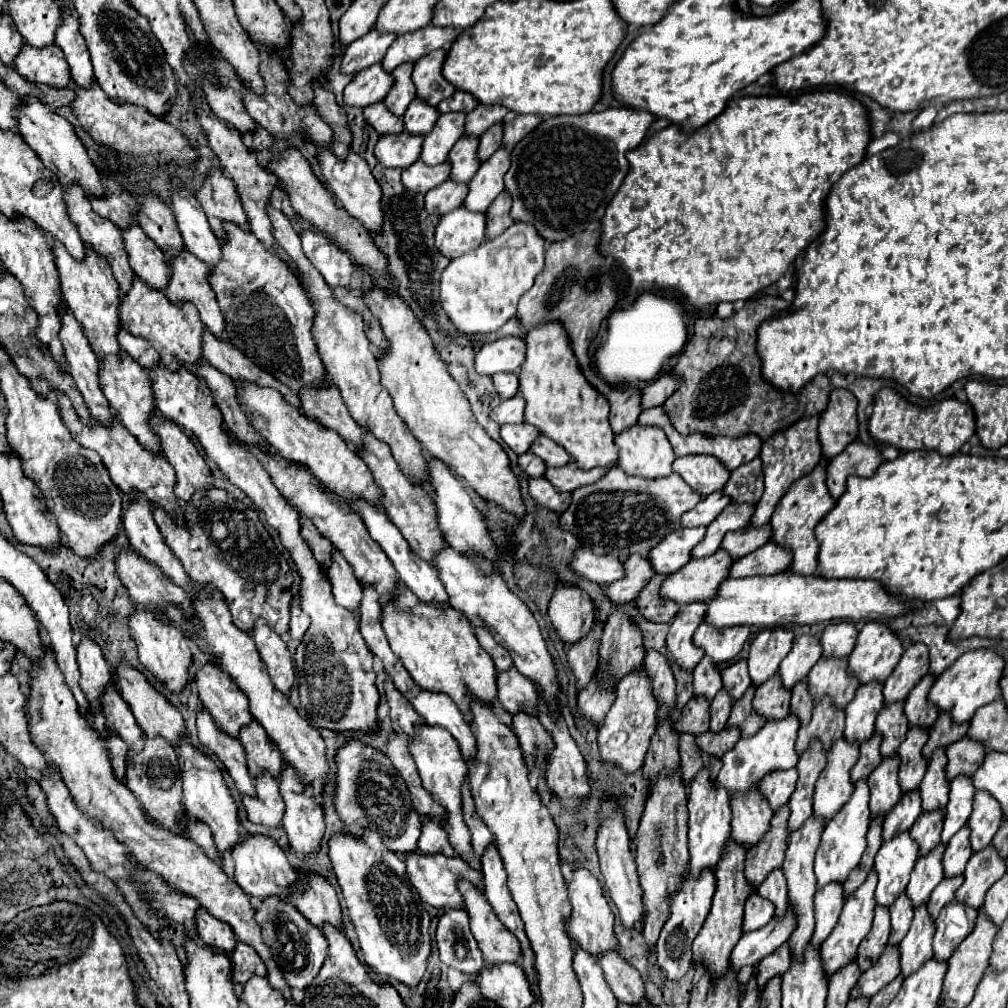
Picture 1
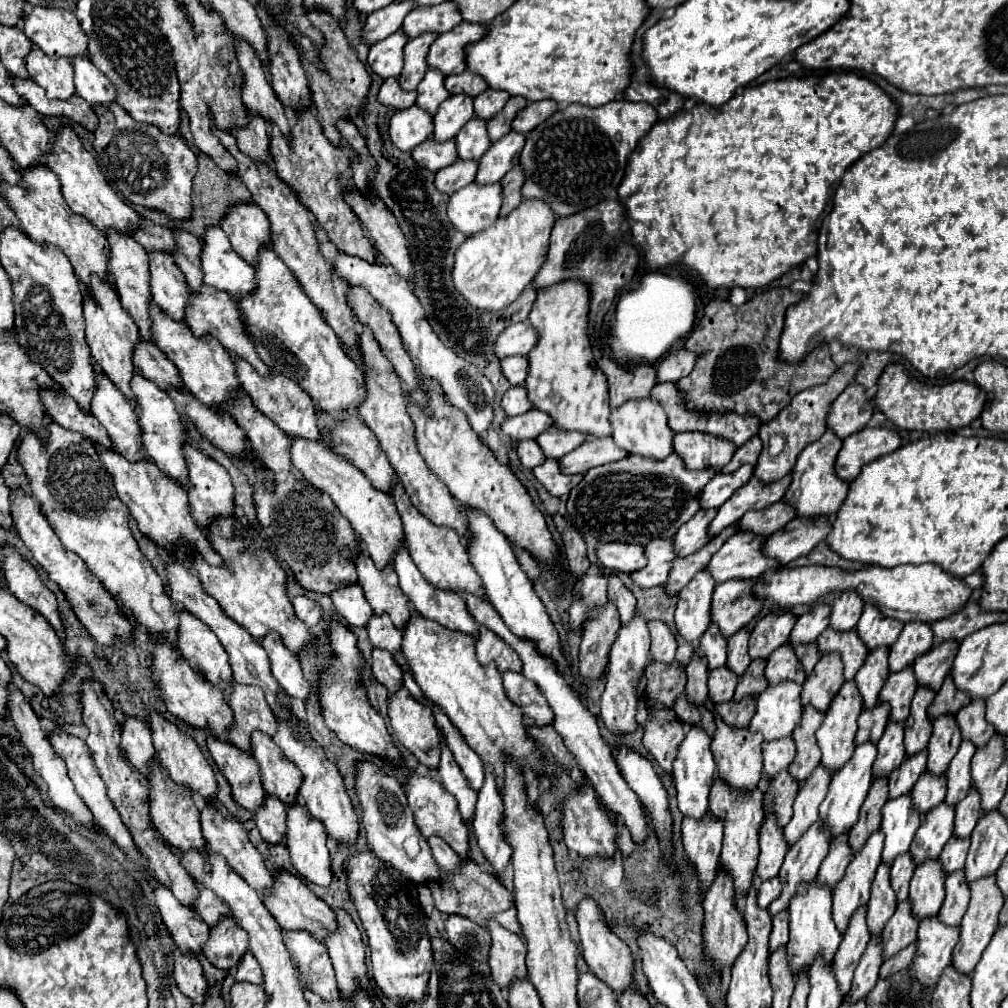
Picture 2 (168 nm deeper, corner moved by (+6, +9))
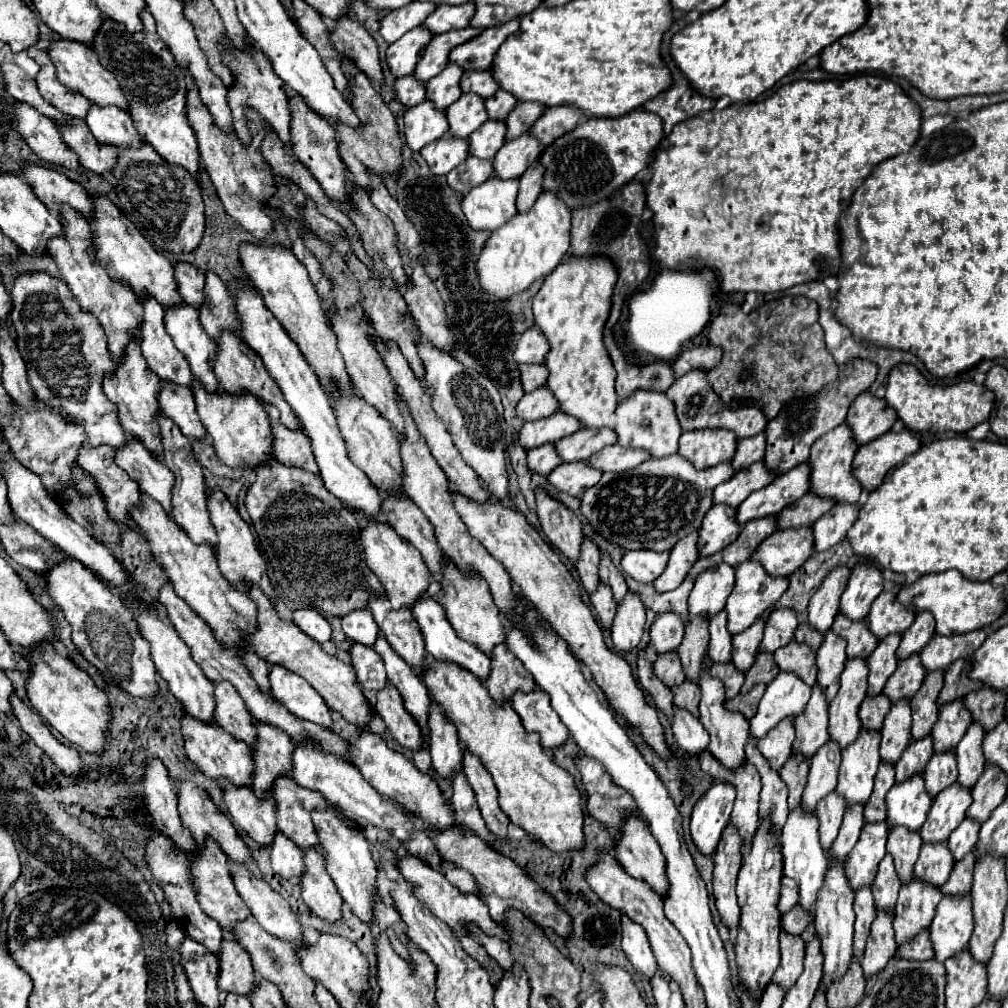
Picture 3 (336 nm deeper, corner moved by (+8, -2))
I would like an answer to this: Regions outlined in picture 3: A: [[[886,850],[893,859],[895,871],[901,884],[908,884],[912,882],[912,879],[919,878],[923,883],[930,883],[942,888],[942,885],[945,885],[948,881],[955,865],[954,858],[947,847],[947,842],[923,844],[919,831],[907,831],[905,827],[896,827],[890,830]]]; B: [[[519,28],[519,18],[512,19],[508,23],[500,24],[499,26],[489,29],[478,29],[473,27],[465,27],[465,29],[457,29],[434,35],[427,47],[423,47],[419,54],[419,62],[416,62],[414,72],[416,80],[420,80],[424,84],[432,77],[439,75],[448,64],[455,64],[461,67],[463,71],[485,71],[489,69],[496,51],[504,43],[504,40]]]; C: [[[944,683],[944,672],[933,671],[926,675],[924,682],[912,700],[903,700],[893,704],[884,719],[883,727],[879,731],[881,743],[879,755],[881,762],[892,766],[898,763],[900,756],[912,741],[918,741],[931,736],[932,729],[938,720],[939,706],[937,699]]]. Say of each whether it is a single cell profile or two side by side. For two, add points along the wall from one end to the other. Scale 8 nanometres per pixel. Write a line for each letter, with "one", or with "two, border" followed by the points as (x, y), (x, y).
A: two, border (923, 844), (920, 847), (913, 868), (915, 877)
B: two, border (481, 30), (478, 34), (455, 46), (447, 54), (449, 63)
C: two, border (909, 700), (911, 716), (910, 735), (913, 740)

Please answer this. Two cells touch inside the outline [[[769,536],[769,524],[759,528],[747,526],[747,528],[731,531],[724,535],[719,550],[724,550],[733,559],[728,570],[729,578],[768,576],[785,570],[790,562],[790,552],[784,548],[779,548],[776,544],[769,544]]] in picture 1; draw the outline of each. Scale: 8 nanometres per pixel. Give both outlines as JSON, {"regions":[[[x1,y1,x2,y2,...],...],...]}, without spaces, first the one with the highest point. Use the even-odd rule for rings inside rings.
{"regions":[[[747,526,740,530,731,531,724,535,719,550,724,550,731,559,744,557,769,543,770,526,755,528]],[[765,543,759,549,731,563,729,578,739,579,781,573,790,562,790,552,776,544]]]}

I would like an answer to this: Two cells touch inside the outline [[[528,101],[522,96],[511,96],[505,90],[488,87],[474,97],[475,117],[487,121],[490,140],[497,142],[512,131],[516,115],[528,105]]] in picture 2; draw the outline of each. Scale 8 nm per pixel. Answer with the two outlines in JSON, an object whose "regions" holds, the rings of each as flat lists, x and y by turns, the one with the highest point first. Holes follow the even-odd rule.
{"regions":[[[488,87,484,92,474,97,475,117,486,121,490,120,502,111,510,97,511,94,505,90,493,90]],[[511,96,502,111,487,121,487,129,492,143,497,142,512,131,516,115,528,105,528,101,522,96]]]}

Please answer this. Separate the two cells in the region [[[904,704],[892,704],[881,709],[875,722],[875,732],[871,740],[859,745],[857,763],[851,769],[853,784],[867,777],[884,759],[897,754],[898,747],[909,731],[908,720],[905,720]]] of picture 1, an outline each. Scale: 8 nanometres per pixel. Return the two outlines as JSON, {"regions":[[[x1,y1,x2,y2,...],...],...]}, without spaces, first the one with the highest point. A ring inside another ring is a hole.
{"regions":[[[892,704,881,709,875,722,875,732,881,735,880,753,882,760,897,754,898,747,909,731,905,720,904,704]],[[872,735,871,740,859,745,857,763,851,769,851,782,853,784,860,780,867,780,867,777,883,761,880,753,881,735]]]}

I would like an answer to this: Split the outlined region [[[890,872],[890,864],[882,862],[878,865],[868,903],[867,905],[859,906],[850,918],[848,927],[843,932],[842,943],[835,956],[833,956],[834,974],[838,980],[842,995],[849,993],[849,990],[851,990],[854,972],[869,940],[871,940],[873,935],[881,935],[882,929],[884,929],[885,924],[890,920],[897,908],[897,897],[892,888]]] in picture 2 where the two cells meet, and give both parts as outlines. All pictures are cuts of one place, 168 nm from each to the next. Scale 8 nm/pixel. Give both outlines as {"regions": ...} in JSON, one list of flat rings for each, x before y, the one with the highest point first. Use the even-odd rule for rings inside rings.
{"regions":[[[880,863,871,887,871,896,867,903,867,925,872,936,881,935,882,929,897,908,890,872,890,864]],[[867,905,859,906,850,918,842,943,833,956,834,974,842,995,851,990,854,972,871,937,867,925]]]}

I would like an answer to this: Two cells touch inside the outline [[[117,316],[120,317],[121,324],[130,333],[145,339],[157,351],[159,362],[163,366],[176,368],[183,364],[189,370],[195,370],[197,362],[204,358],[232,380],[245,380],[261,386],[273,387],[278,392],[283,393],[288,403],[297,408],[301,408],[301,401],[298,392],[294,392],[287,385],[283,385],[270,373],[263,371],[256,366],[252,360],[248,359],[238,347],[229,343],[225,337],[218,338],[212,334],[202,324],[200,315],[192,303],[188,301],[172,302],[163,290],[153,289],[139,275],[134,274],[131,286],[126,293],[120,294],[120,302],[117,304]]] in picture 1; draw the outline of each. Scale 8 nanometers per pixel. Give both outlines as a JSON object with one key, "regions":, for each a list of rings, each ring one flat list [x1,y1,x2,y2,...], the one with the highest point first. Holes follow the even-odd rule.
{"regions":[[[134,274,128,291,120,294,117,316,130,333,148,341,157,351,159,362,163,366,176,368,179,364,183,364,183,367,194,371,197,362,203,358,201,355,202,334,206,328,194,305,188,301,183,303,170,301,163,290,153,289,139,275]],[[203,330,201,355,232,380,245,380,261,386,273,387,278,392,283,393,288,403,297,408,301,408,301,401,298,392,294,392,287,385,283,385,270,373,263,371,256,366,252,360,248,359,238,347,229,343,225,337,218,338,209,330]]]}

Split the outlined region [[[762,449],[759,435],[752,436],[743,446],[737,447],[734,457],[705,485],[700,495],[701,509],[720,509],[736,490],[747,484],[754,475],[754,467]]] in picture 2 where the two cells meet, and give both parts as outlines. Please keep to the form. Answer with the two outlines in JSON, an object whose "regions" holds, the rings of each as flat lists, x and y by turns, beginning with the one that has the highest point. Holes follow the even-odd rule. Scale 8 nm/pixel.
{"regions":[[[759,435,752,436,751,440,748,440,743,446,737,447,734,457,728,461,726,466,722,467,721,472,730,474,738,470,743,464,750,464,752,467,755,467,762,449,763,444]],[[743,464,738,470,730,474,717,471,710,479,700,495,701,509,718,508,726,503,734,492,742,488,754,475,754,467]]]}

